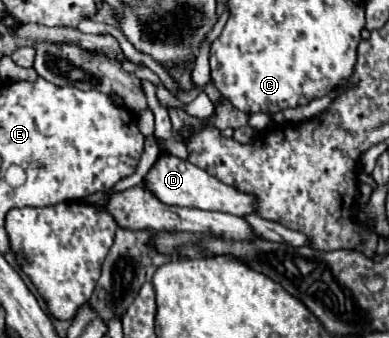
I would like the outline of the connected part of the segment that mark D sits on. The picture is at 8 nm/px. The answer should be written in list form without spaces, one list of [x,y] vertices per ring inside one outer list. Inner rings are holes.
[[[162,153],[156,163],[150,167],[150,171],[144,175],[144,187],[158,197],[166,205],[180,205],[180,207],[196,207],[196,209],[206,209],[206,211],[222,211],[222,213],[232,213],[232,215],[248,215],[254,213],[254,195],[246,195],[236,191],[234,187],[224,185],[210,173],[206,173],[200,167],[194,167],[190,161],[178,159],[174,155]]]

